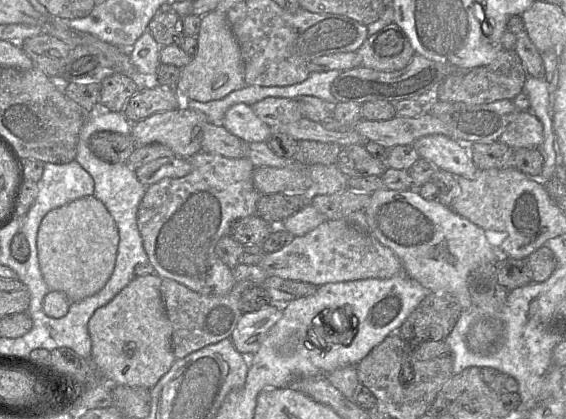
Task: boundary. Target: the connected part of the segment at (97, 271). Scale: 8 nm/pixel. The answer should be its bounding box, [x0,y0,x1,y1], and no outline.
[37,195,118,303]

